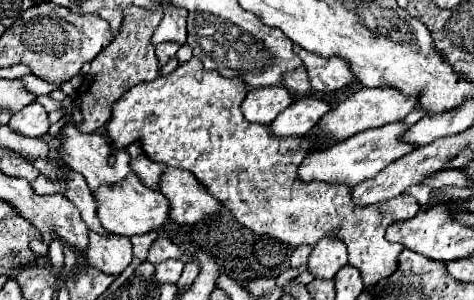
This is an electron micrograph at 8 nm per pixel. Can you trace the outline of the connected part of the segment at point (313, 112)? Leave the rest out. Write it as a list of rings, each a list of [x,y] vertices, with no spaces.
[[[301,97],[269,123],[269,131],[277,137],[305,137],[313,123],[317,123],[327,111],[329,105],[325,101],[315,97]]]

